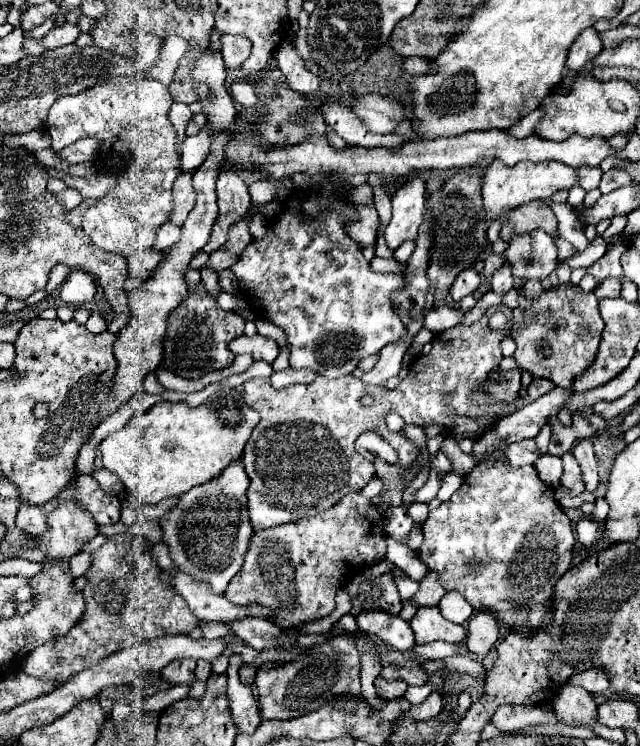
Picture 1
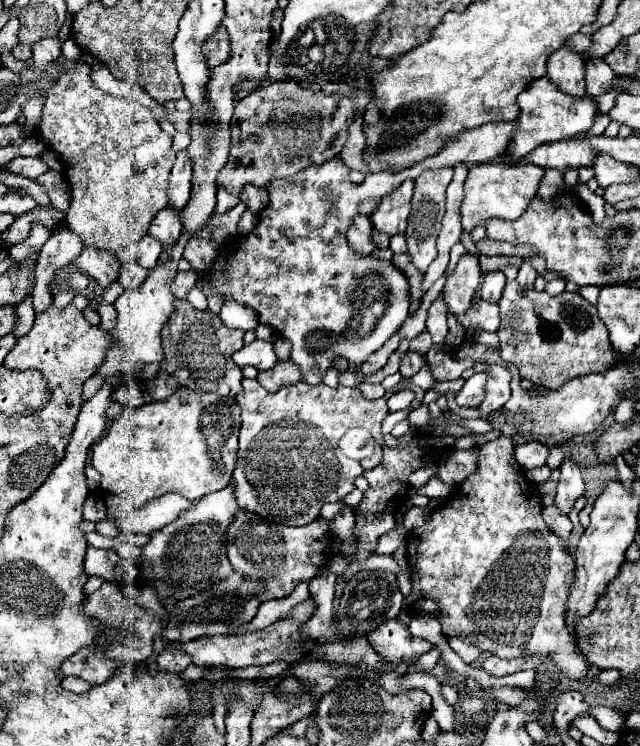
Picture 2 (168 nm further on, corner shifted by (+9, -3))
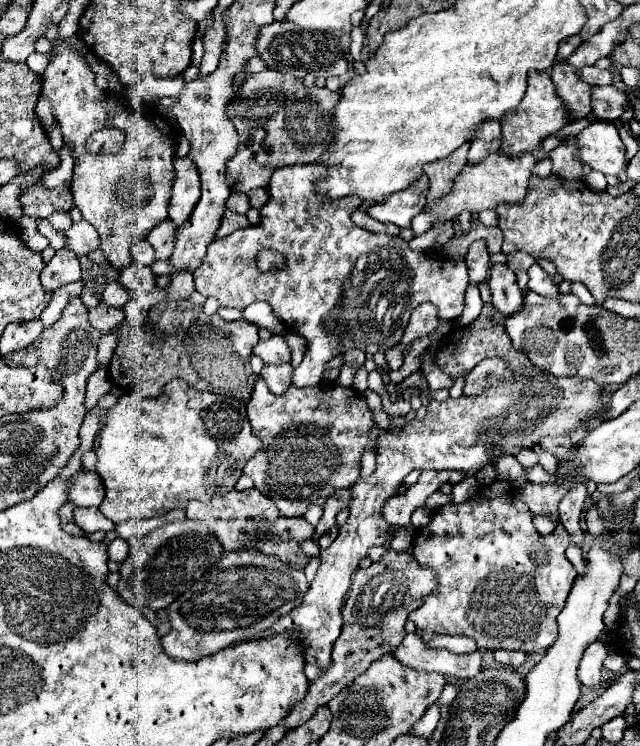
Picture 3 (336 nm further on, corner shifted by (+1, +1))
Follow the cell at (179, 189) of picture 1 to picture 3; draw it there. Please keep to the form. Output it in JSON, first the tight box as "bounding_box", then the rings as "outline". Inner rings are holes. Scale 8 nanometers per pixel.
{"bounding_box":[147,220,175,260],"outline":[[[165,220],[163,224],[155,226],[149,236],[147,242],[153,246],[155,250],[155,260],[167,260],[173,252],[173,238],[175,238],[175,226],[171,224],[171,220]]]}

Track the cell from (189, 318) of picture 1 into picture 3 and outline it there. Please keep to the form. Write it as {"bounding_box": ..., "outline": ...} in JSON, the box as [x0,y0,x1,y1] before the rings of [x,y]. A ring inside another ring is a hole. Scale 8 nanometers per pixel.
{"bounding_box":[107,300,259,400],"outline":[[[189,300],[159,302],[149,310],[149,320],[143,328],[125,328],[125,324],[119,326],[117,348],[107,366],[107,372],[113,384],[119,386],[119,372],[123,376],[123,361],[129,359],[127,380],[131,388],[141,388],[145,398],[159,396],[163,384],[181,378],[195,390],[249,400],[257,380],[257,374],[253,374],[249,364],[253,346],[259,342],[257,332],[259,328],[253,322],[243,318],[227,322],[217,314],[207,316],[201,306],[195,306]]]}

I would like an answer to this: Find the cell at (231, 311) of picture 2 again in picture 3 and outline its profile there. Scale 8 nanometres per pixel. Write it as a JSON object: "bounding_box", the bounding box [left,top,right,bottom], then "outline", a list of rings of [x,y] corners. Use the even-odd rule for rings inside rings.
{"bounding_box":[243,302,285,334],"outline":[[[255,302],[243,310],[243,318],[259,324],[259,328],[267,328],[271,334],[285,334],[285,324],[273,314],[267,302]]]}

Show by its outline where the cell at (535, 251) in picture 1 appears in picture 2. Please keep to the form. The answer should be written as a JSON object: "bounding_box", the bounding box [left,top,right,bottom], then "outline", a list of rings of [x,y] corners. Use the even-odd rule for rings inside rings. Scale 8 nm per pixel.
{"bounding_box":[517,258,537,286],"outline":[[[525,258],[525,260],[523,260],[523,264],[521,264],[521,268],[519,268],[517,282],[519,282],[521,286],[525,286],[525,284],[533,284],[533,282],[535,282],[535,278],[537,278],[537,272],[535,272],[535,268],[531,266],[531,262]]]}

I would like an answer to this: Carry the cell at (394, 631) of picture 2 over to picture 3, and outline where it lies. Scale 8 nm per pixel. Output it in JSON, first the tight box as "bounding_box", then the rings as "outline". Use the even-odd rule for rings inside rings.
{"bounding_box":[395,634,481,680],"outline":[[[407,634],[403,644],[395,650],[395,656],[407,668],[415,668],[423,672],[439,672],[443,676],[457,680],[467,680],[471,676],[477,676],[481,670],[479,652],[459,656],[449,650],[439,650],[439,648],[435,650],[429,648],[417,634]]]}

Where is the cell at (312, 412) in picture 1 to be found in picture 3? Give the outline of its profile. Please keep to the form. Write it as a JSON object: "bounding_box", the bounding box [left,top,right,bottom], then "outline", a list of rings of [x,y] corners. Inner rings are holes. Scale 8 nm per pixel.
{"bounding_box":[243,378,369,516],"outline":[[[257,378],[251,400],[247,404],[247,416],[255,436],[261,438],[263,448],[247,462],[243,472],[253,478],[255,488],[269,496],[283,516],[303,516],[309,504],[325,504],[325,500],[339,488],[349,488],[357,476],[357,410],[369,410],[365,396],[353,388],[341,388],[333,384],[319,384],[313,388],[295,388],[281,396],[269,392],[265,382]]]}

